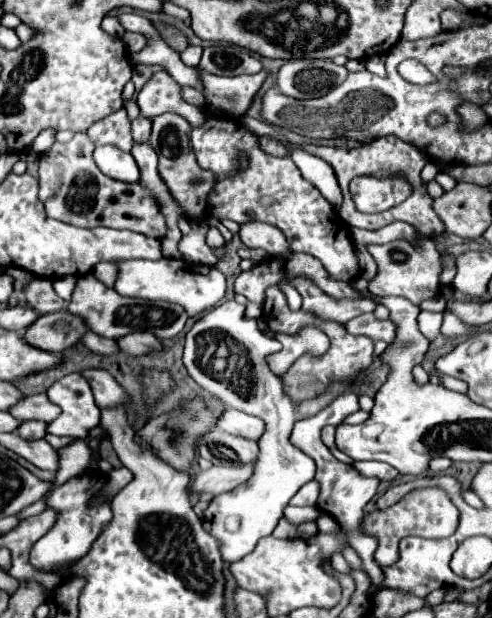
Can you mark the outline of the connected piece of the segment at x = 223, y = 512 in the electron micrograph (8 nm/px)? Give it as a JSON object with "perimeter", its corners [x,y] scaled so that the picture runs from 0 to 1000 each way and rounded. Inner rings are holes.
{"perimeter":[[[459,487],[427,500],[382,536],[374,558],[374,591],[423,639],[459,659],[528,675],[541,684],[541,697],[524,710],[528,736],[516,749],[516,769],[480,791],[439,801],[411,833],[415,856],[447,879],[447,898],[459,911],[504,898],[524,872],[557,859],[577,820],[618,782],[638,775],[642,762],[638,746],[589,717],[598,655],[577,633],[577,617],[541,587],[545,574],[569,568],[569,555],[537,545],[520,516],[504,516],[496,500],[480,487]]]}

